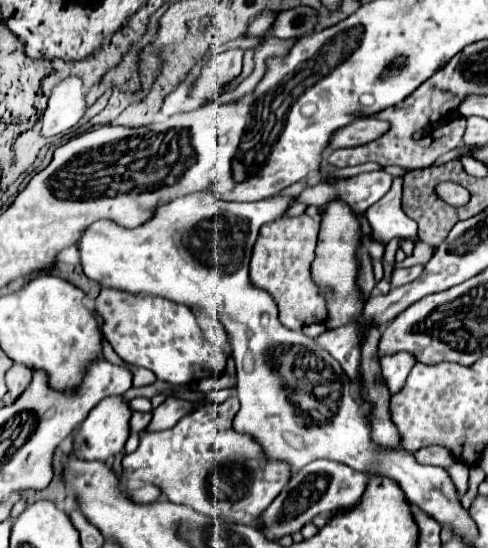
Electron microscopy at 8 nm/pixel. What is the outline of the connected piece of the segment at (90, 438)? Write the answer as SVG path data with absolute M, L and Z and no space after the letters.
M124 396L106 398L94 410L90 410L88 418L82 422L82 426L76 432L74 444L76 444L76 456L82 460L104 460L108 462L114 454L122 452L128 436L130 436L130 416L132 410L128 406L128 400Z

